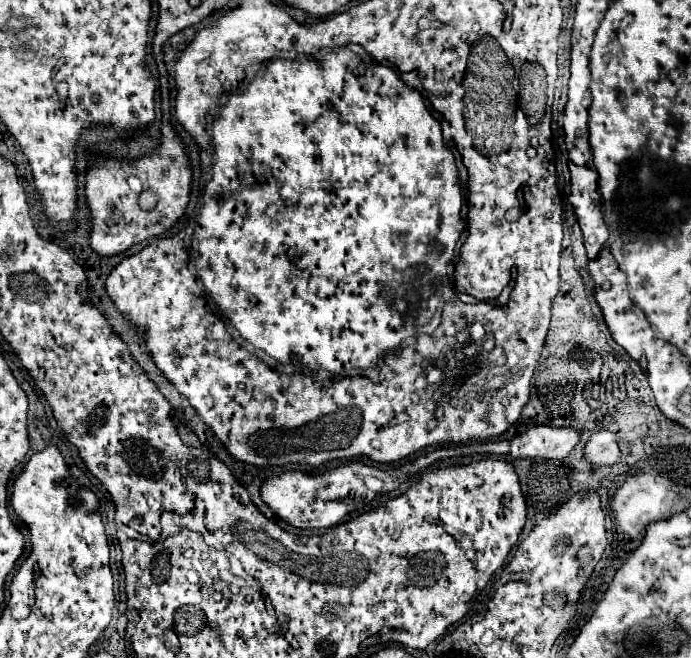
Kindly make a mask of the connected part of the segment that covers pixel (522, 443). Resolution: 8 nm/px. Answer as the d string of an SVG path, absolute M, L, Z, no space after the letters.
M534 426L524 434L508 442L478 444L472 452L478 454L504 454L512 460L516 458L542 458L542 460L562 460L578 444L580 436L572 428L550 428Z

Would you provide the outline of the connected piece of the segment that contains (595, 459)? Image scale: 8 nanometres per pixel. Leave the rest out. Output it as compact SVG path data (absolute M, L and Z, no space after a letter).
M596 430L584 446L584 458L590 466L614 466L620 460L620 448L612 432Z

